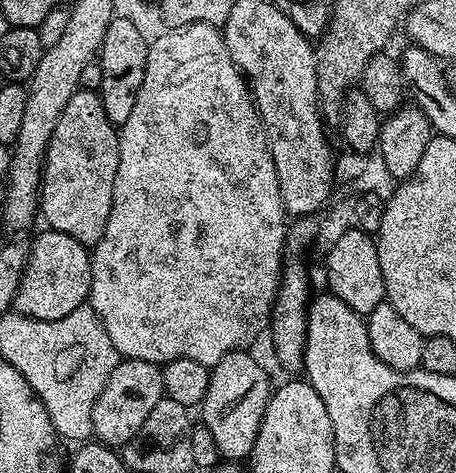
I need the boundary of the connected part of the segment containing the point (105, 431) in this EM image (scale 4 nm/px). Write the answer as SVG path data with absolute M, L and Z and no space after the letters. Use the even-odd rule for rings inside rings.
M122 359L112 369L112 377L108 377L108 385L96 397L96 405L92 409L93 438L105 443L107 447L121 449L126 442L148 421L148 413L156 409L156 405L164 398L166 390L162 380L162 367L156 363L139 359Z

